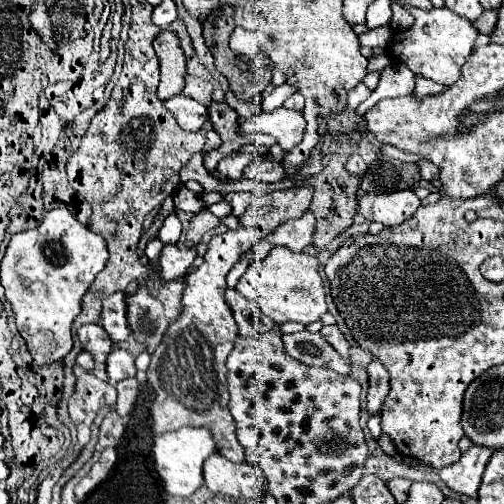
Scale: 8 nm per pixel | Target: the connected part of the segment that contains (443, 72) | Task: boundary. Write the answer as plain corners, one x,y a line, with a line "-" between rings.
410,9
414,15
414,25
406,31
397,31
389,47
390,53
406,63
410,71
422,73
424,77
440,83
440,85
454,85
460,77
460,67
464,65
466,57
474,51
474,43
478,39
478,29
466,19
460,17
458,13
452,13
450,9
432,9
432,11
422,11
422,9

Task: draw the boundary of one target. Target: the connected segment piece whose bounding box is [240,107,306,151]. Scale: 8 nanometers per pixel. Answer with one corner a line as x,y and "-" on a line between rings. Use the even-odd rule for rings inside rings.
284,107
274,109
272,113
260,113
258,117
240,125
240,133
268,133
276,139
276,143
290,151
300,145
306,131
306,119
300,111
290,111

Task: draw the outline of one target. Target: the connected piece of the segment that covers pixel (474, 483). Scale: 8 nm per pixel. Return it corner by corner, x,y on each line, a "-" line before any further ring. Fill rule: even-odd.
474,445
466,453
462,453
458,463
452,463
448,467
440,469
440,479
454,491
464,493
472,499
478,497
478,487
482,481
482,473
486,469
486,463
492,457
490,447

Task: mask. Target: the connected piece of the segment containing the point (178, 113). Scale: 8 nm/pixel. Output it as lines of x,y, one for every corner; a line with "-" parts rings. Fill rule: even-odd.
176,95
164,101
166,109
174,113
178,125
186,131
200,131
208,123
208,109
186,95

